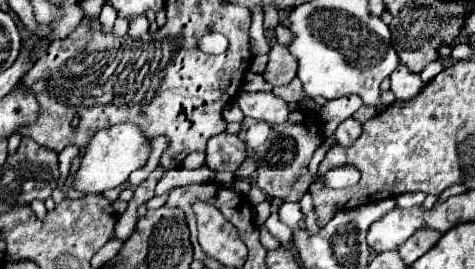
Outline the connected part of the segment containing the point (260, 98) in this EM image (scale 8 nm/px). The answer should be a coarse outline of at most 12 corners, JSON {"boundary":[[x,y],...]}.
{"boundary":[[271,91],[241,93],[245,117],[285,123],[289,105]]}

